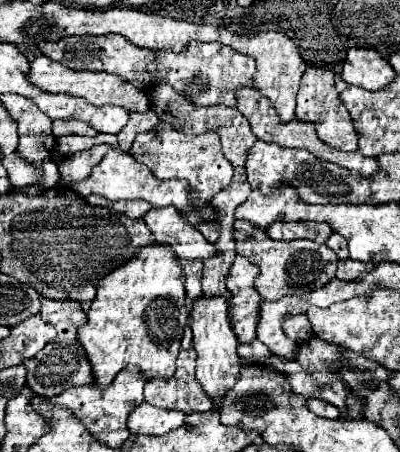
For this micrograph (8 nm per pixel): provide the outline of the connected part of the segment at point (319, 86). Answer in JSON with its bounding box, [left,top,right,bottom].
[295,67,357,151]

